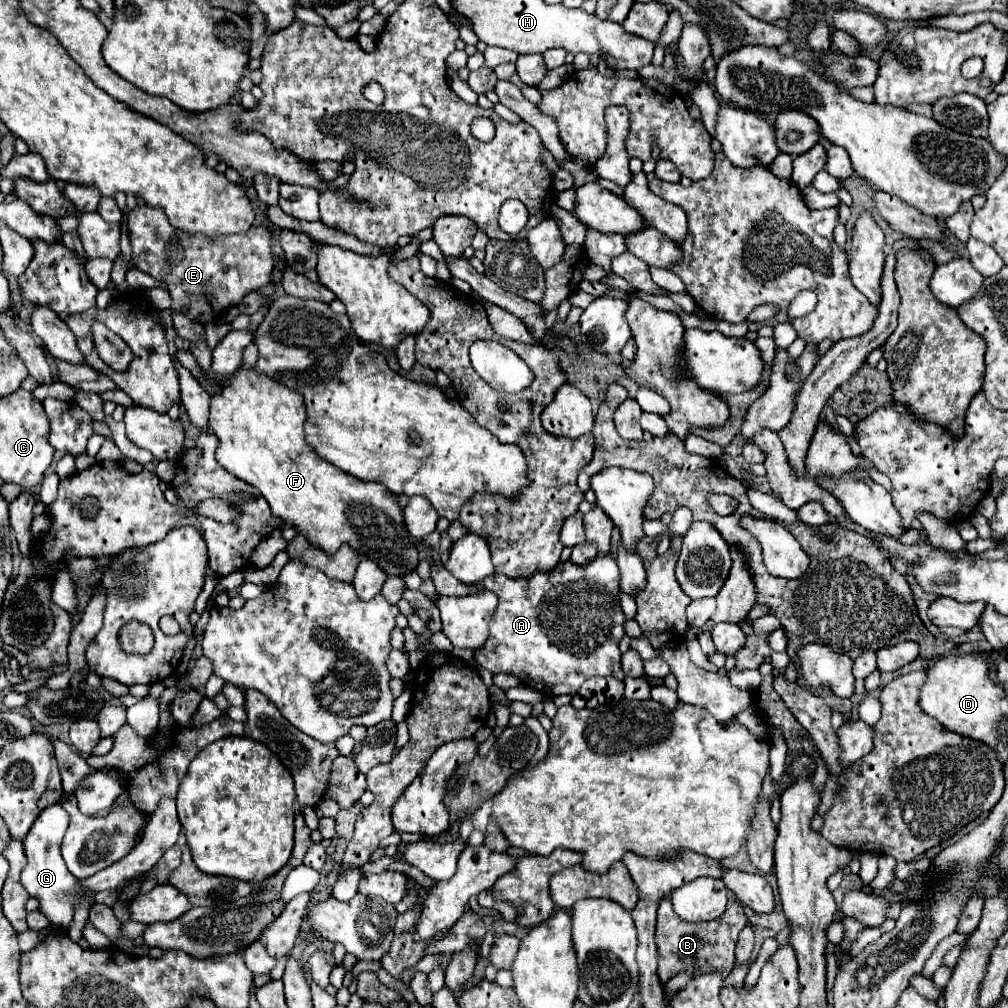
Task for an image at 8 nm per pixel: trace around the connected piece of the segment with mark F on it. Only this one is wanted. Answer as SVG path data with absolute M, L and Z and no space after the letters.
M240 366L238 372L230 376L222 390L210 400L208 426L220 440L216 450L218 464L236 478L254 486L270 504L274 516L282 518L286 524L292 524L300 534L308 536L312 544L320 546L328 554L334 554L342 544L350 544L354 550L374 560L388 576L404 576L406 572L416 570L418 552L414 548L414 538L404 526L396 496L390 496L382 484L354 478L320 458L316 450L304 440L304 422L304 396L280 382L270 380L270 376L252 372L248 366Z

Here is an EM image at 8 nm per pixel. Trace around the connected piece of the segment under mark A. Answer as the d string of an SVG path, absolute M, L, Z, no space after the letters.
M610 554L596 556L586 566L578 566L570 560L558 562L556 568L548 572L534 572L530 578L508 578L504 574L492 574L486 576L480 584L460 584L444 566L432 566L432 582L440 596L468 596L486 588L498 596L500 602L496 608L496 618L490 622L490 636L474 654L478 664L492 674L514 674L524 686L538 690L544 696L574 696L582 682L592 676L614 676L624 680L618 642L624 636L626 616L620 608L620 570Z

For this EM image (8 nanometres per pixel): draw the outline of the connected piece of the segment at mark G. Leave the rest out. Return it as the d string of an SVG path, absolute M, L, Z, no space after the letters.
M54 804L54 806L48 806L36 818L34 826L30 828L30 832L24 840L28 864L22 870L22 886L26 888L26 892L30 896L34 896L40 902L38 910L58 928L68 928L70 926L72 916L74 916L74 908L76 908L76 904L82 896L90 898L90 906L96 904L94 894L80 890L80 880L68 872L68 868L62 860L60 844L62 844L62 838L66 834L66 828L68 828L68 812L60 804Z

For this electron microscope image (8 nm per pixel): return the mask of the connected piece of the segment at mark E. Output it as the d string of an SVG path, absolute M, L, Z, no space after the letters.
M136 204L126 218L134 266L156 280L164 280L172 296L172 310L186 314L194 322L206 324L216 316L216 312L236 306L248 292L270 284L274 268L272 226L252 226L242 234L216 236L208 240L208 236L192 236L172 228L166 212L148 204Z

